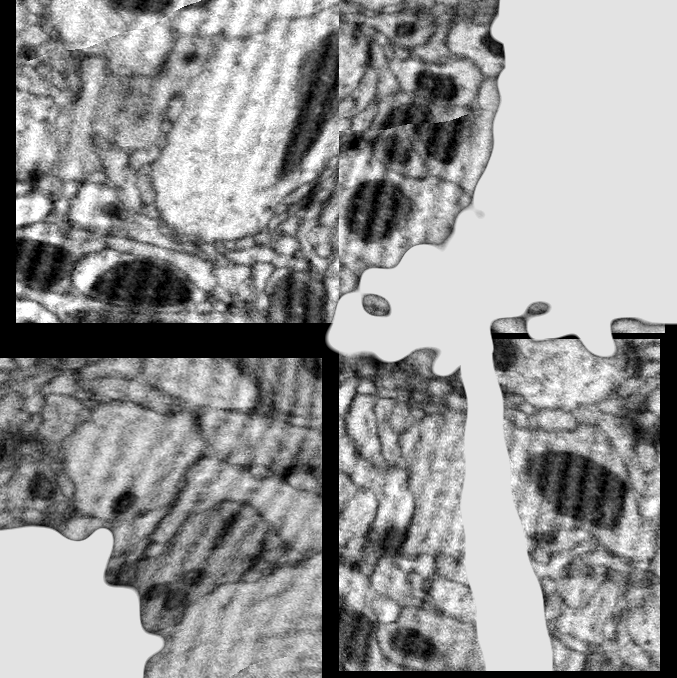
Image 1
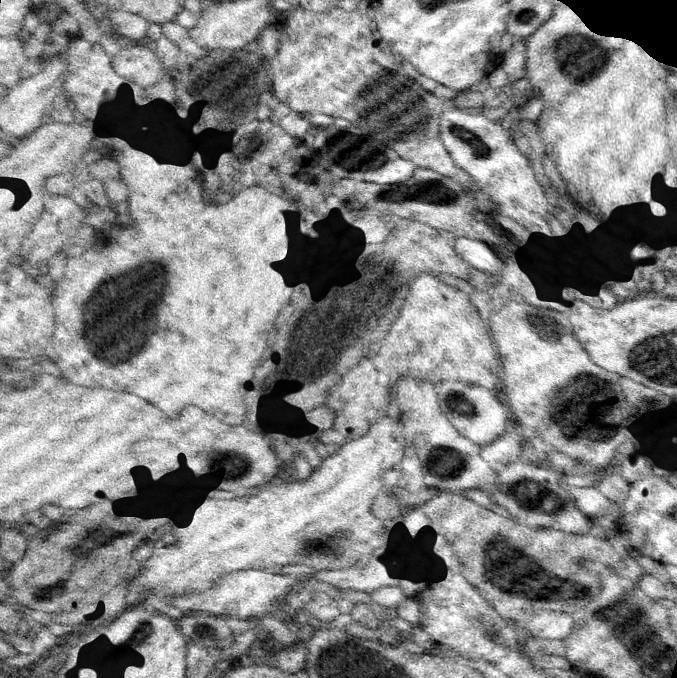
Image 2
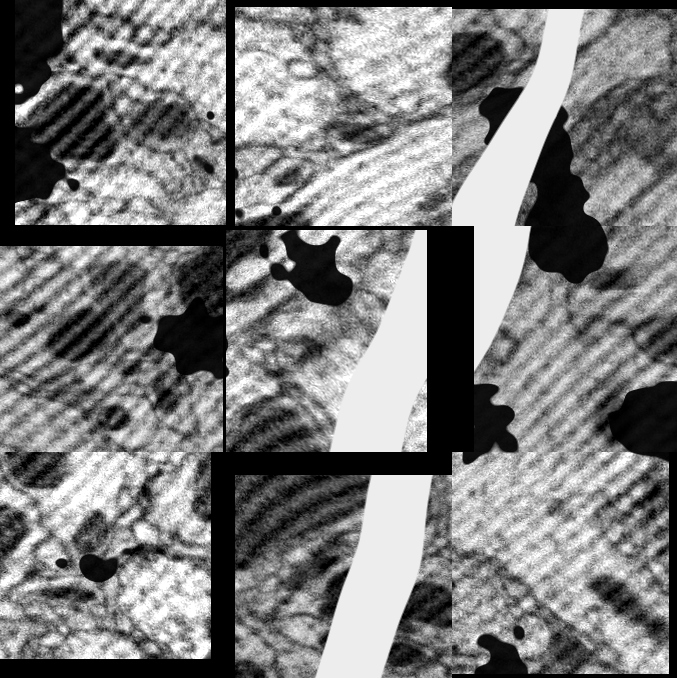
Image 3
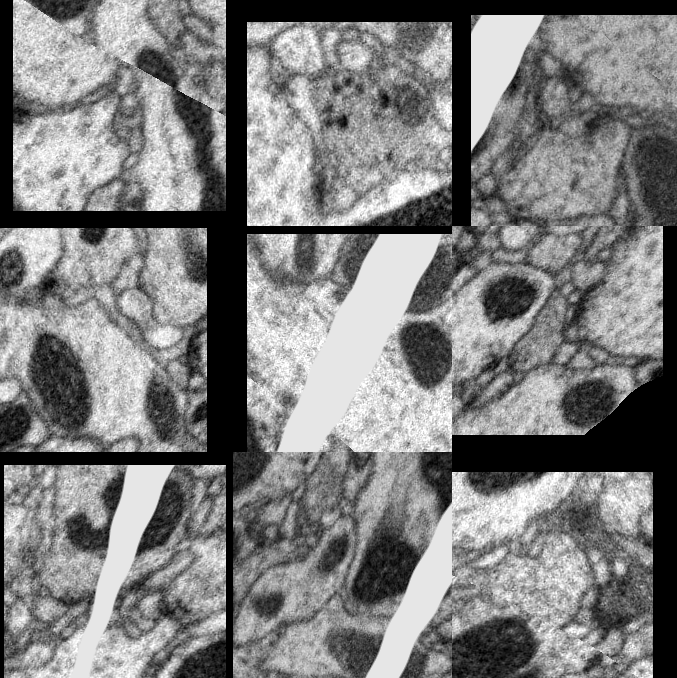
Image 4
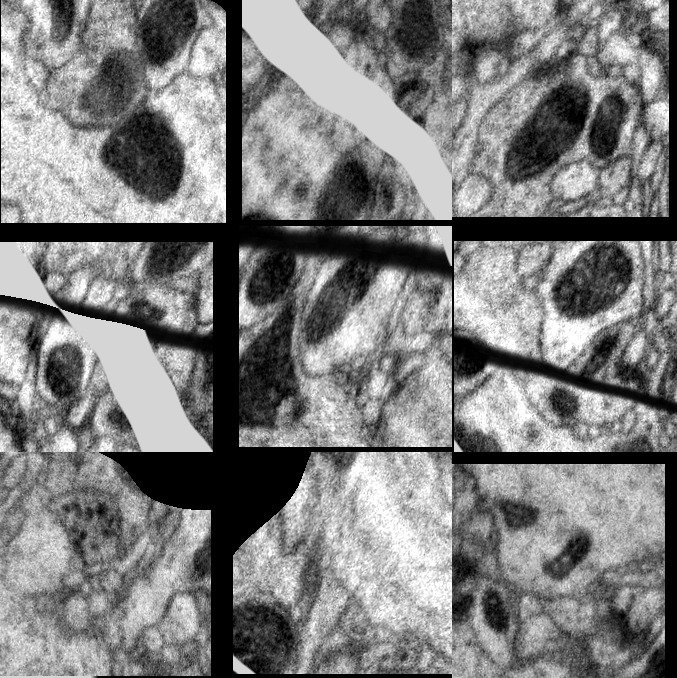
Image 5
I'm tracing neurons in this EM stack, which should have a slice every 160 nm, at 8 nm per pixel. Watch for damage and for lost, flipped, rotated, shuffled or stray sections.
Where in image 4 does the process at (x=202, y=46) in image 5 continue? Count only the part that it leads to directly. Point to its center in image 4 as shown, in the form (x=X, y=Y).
(x=299, y=49)

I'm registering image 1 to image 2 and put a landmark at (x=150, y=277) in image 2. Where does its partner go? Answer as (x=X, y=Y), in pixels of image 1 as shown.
(x=316, y=116)

